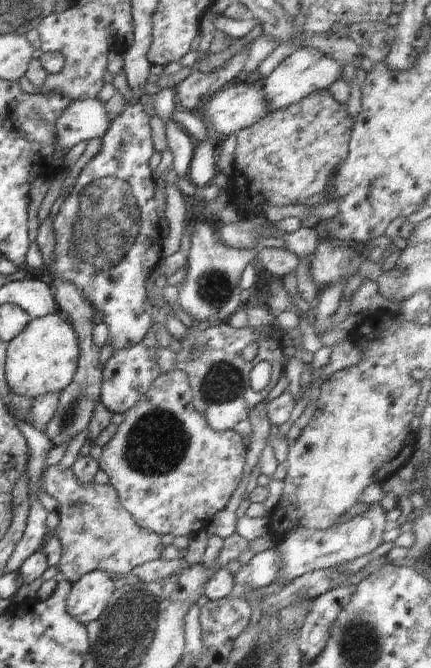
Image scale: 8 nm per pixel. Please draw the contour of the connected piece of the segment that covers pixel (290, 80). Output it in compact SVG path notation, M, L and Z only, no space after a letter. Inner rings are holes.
M300 47L294 54L287 56L267 77L260 83L267 96L267 103L271 111L281 109L306 98L313 92L330 88L342 76L343 67L326 53L310 47Z

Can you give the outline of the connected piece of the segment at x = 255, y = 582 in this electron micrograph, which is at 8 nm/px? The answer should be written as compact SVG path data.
M272 547L255 556L234 575L237 590L245 585L255 589L273 584L280 574L281 558L277 547Z

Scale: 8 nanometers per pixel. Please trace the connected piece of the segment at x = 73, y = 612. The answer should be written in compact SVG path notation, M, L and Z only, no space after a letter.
M92 571L74 581L66 599L70 616L84 626L97 621L116 590L115 580L104 571Z

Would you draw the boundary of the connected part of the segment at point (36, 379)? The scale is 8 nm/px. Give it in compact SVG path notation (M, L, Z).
M60 312L31 319L6 346L6 382L12 393L30 400L46 393L60 394L72 382L79 354L75 330Z

